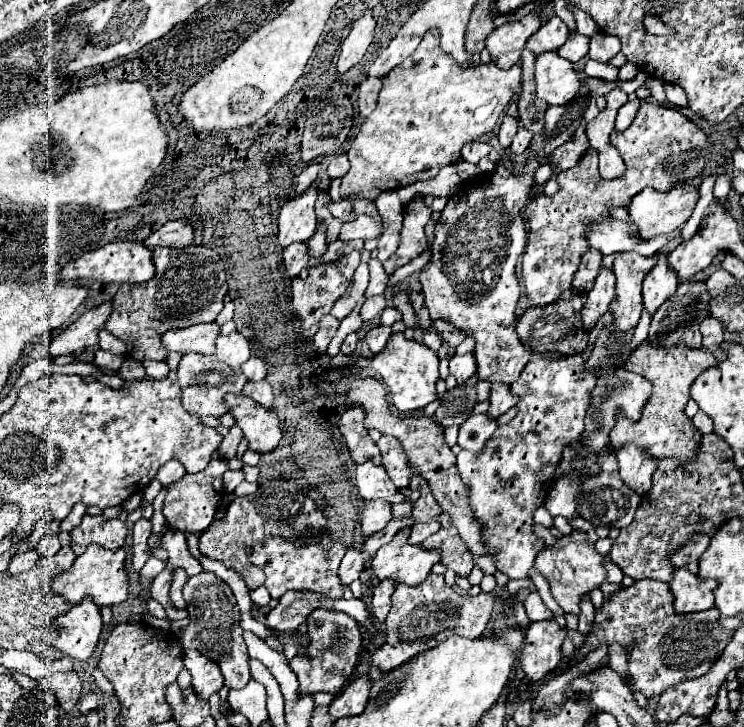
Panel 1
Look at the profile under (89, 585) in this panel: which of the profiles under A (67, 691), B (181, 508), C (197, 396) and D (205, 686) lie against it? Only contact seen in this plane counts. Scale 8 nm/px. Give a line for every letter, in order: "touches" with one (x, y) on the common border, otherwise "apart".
A: apart
B: apart
C: apart
D: apart

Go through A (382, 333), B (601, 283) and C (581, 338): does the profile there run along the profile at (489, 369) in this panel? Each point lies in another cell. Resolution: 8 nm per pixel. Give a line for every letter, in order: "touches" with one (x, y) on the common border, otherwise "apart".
A: apart
B: apart
C: touches (518, 336)

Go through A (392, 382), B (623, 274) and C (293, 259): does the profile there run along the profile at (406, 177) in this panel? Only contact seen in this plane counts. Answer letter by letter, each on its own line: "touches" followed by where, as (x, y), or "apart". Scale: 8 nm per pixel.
A: apart
B: apart
C: apart

